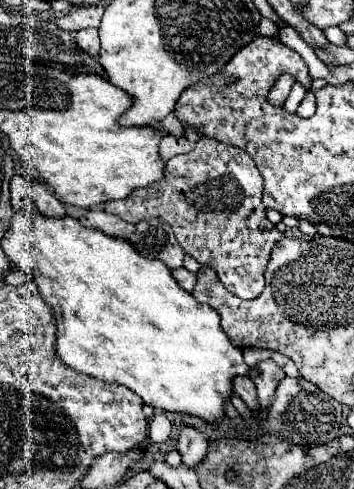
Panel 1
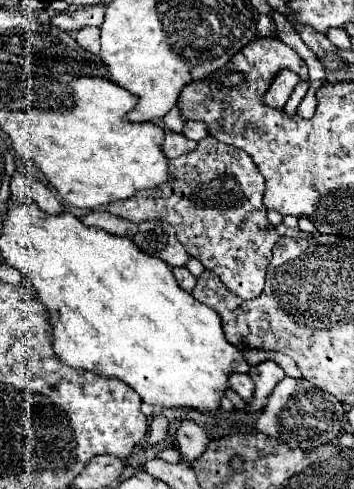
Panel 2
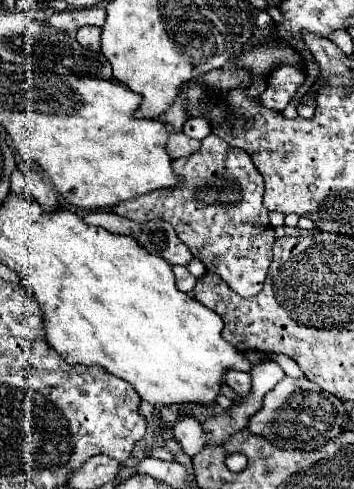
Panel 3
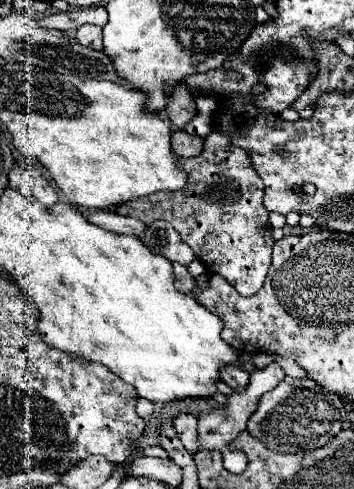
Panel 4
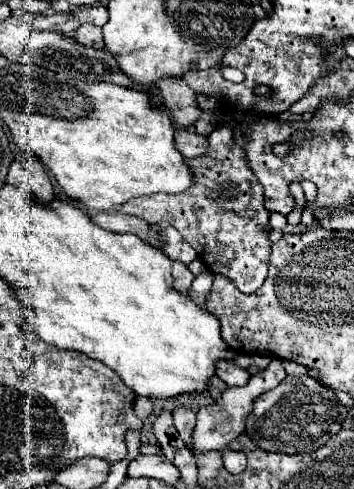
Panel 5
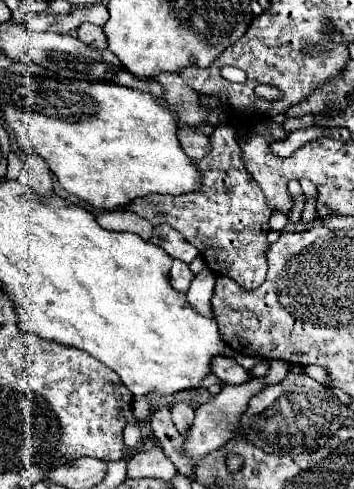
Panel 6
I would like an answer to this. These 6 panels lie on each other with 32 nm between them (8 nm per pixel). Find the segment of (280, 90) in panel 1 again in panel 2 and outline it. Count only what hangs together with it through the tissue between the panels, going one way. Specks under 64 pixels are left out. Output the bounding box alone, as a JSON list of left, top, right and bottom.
[264,70,300,108]

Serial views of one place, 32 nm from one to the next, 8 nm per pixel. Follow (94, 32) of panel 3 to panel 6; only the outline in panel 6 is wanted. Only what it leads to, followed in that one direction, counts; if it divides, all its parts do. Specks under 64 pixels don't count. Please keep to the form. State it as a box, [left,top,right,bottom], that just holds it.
[78,24,106,48]

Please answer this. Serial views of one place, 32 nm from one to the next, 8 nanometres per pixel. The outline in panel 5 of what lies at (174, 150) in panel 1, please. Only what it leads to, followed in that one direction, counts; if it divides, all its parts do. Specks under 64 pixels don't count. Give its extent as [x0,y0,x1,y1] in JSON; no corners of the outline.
[174,128,208,158]

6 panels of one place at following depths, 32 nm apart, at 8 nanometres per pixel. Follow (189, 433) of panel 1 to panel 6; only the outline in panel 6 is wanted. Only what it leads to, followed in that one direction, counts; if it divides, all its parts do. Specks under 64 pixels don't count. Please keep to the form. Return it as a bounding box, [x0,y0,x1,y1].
[172,402,194,436]

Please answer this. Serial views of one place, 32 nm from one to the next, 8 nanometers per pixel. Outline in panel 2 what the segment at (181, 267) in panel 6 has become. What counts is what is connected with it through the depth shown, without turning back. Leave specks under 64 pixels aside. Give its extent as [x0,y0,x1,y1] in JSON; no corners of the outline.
[172,268,196,292]

